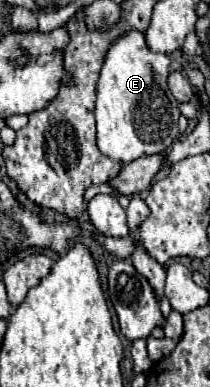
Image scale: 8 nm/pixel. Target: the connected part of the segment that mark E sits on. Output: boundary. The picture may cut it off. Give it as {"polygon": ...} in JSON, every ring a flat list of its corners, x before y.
{"polygon":[[130,30,110,44,96,84,98,148,104,156,128,164,140,156,168,150,178,138,180,110,166,84,168,74,168,54,150,52,142,32]]}

